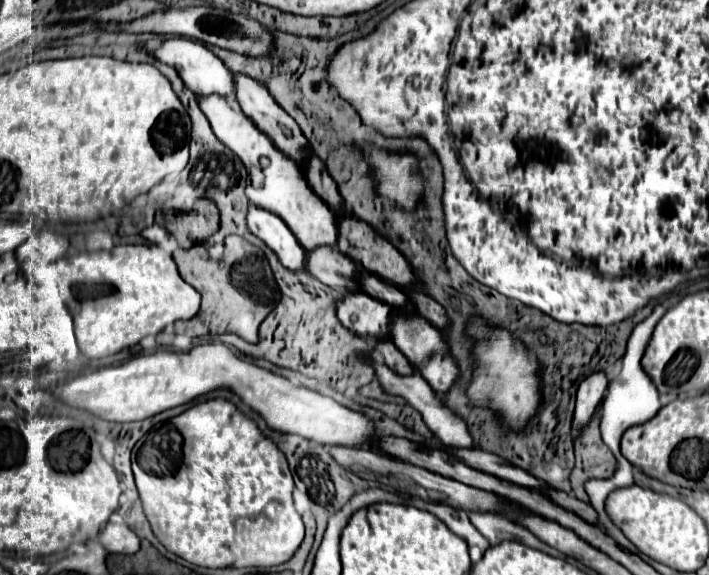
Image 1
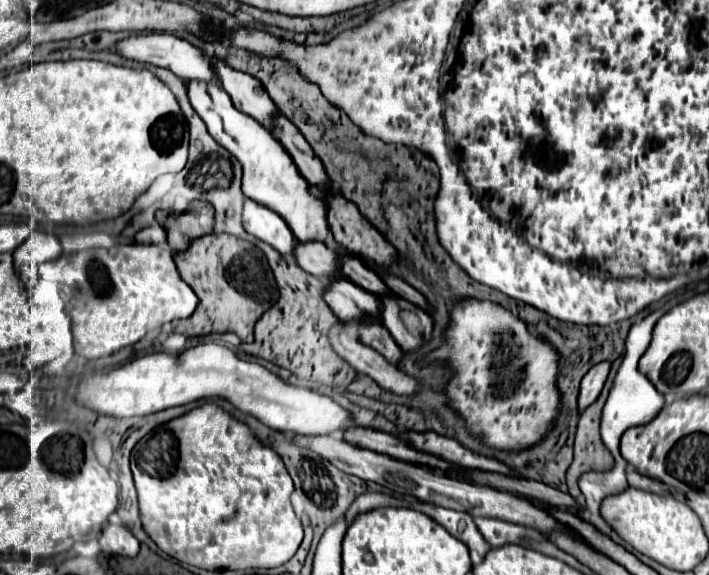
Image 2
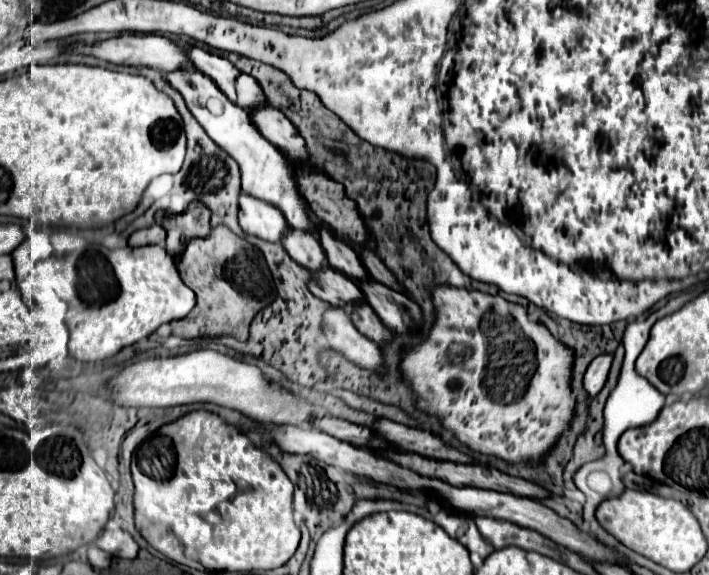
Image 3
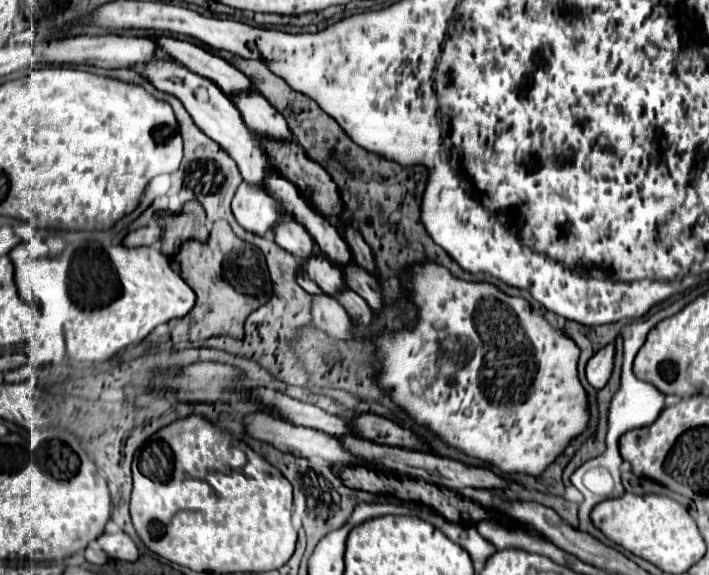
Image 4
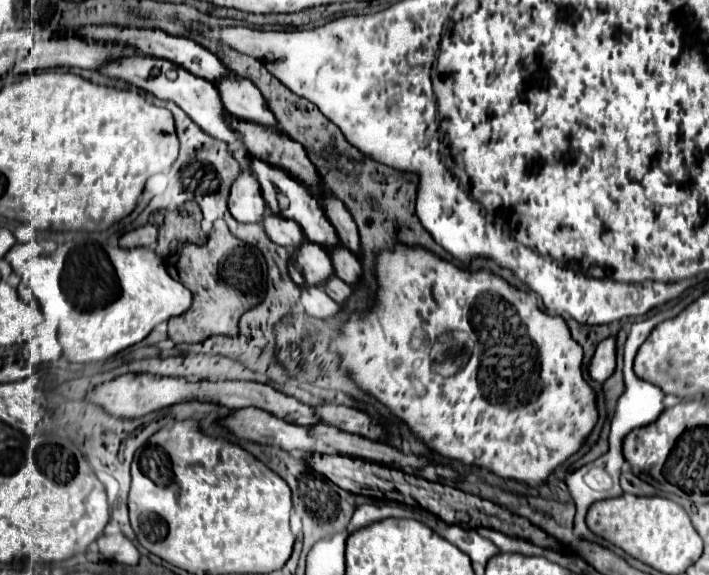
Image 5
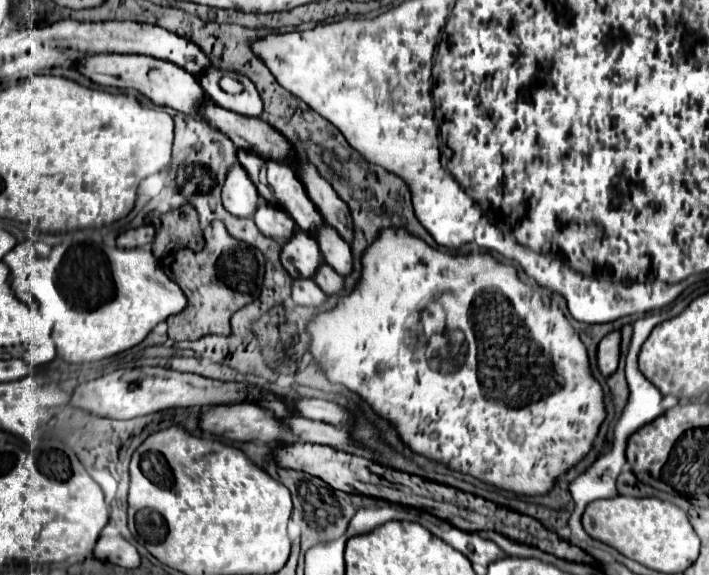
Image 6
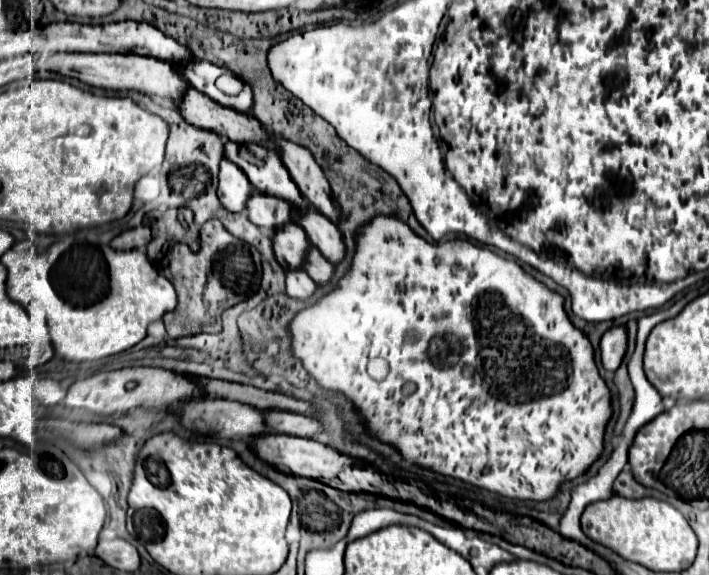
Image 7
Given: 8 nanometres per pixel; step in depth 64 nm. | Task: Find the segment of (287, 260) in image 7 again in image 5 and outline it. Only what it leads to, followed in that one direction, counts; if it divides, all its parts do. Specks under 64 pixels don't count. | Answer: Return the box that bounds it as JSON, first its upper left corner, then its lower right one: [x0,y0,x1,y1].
[288,242,334,286]

